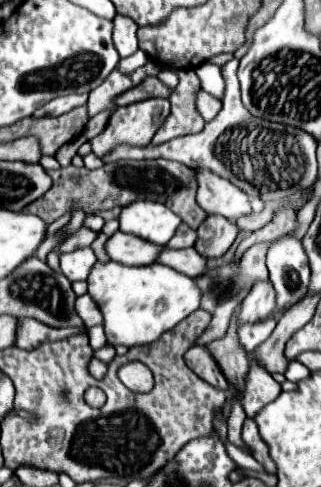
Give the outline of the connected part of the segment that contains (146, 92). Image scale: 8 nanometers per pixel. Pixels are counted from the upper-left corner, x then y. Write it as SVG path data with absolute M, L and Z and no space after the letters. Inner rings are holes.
M146 77L138 87L122 93L116 99L116 105L132 105L132 103L138 103L138 101L144 101L144 99L150 99L150 97L168 99L170 93L172 93L172 89L166 87L158 77Z

